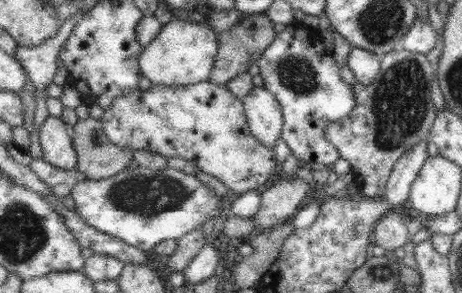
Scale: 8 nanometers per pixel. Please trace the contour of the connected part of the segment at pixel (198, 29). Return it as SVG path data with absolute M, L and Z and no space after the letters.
M174 17L163 25L158 35L143 48L142 55L139 57L140 75L147 77L152 84L164 84L167 87L198 83L209 79L216 55L218 55L218 34L210 24L206 21L200 23Z

